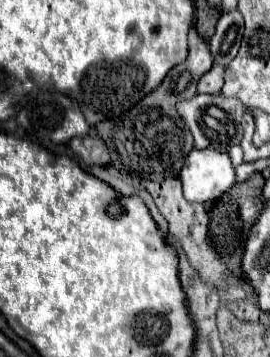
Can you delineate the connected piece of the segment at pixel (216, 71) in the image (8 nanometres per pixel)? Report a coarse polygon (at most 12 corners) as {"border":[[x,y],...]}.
{"border":[[213,63],[199,79],[199,93],[215,95],[223,87],[223,67]]}

